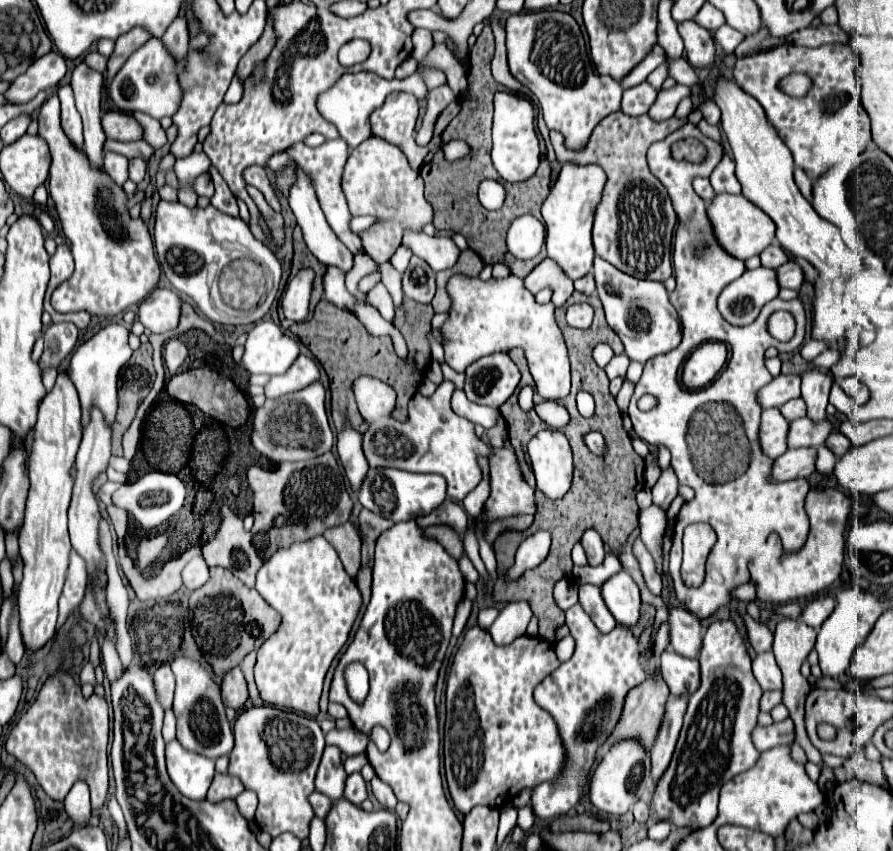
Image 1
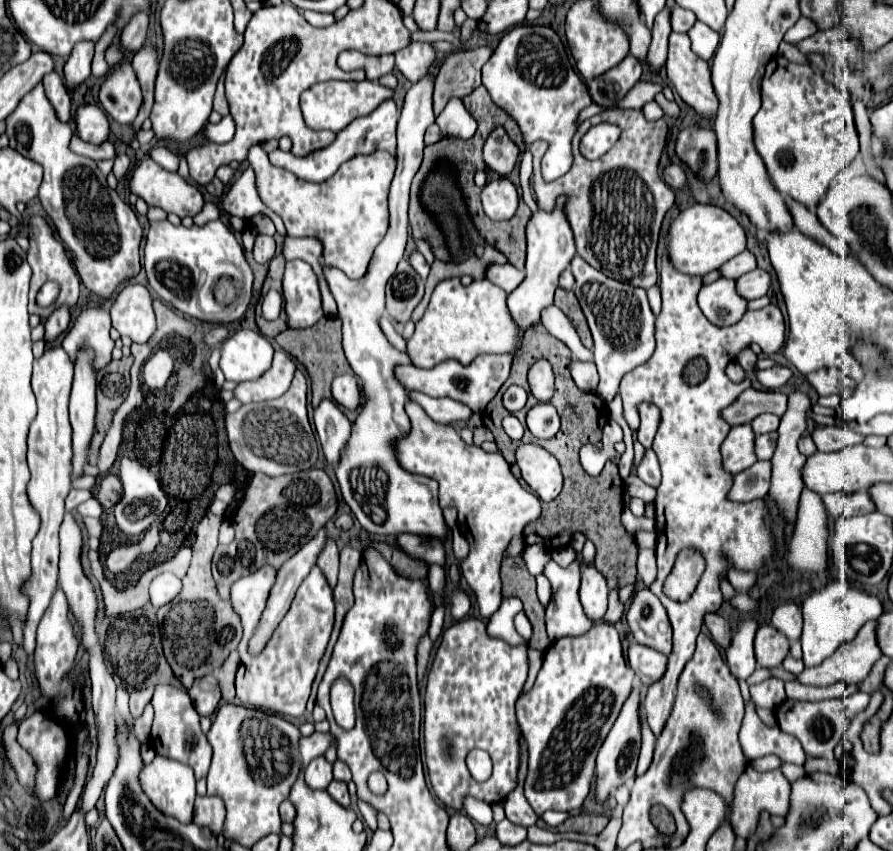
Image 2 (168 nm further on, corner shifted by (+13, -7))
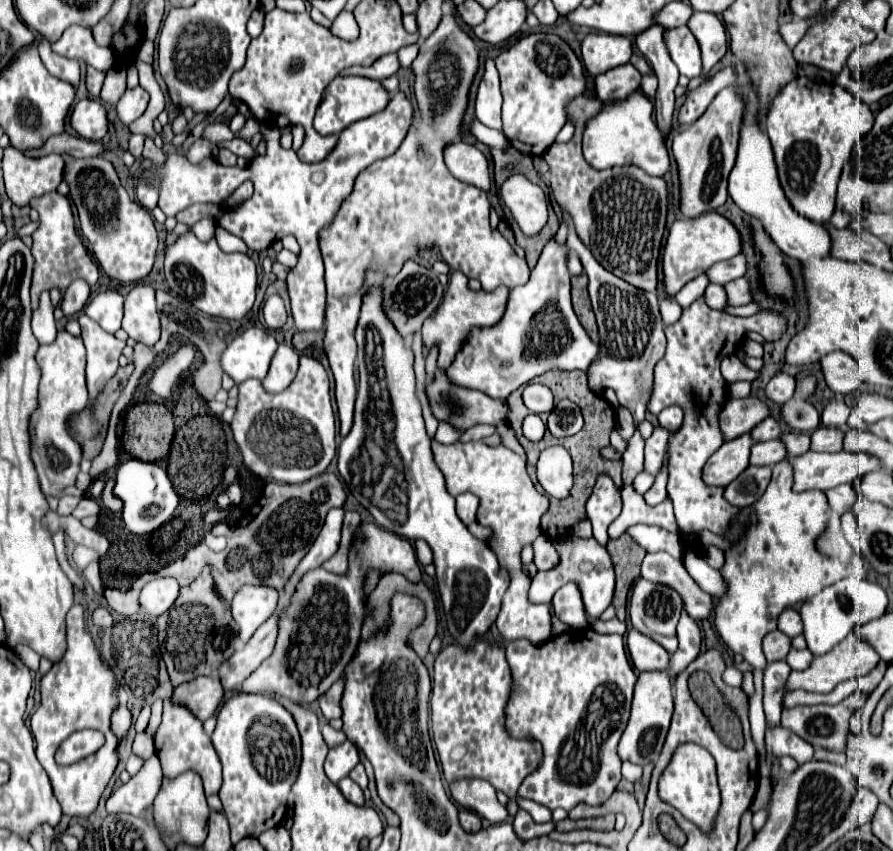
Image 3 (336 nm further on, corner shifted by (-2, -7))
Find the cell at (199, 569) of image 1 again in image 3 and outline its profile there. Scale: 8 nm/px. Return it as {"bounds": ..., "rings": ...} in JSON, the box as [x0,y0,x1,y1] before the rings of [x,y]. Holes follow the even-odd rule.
{"bounds":[140,577,180,621],"rings":[[[162,577],[162,579],[150,581],[140,593],[142,611],[154,621],[156,617],[160,617],[164,611],[172,607],[178,591],[180,591],[180,585],[174,577]]]}

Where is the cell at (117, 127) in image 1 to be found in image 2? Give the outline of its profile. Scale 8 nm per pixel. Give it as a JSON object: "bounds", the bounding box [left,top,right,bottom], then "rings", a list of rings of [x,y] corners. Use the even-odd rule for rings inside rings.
{"bounds":[75,105,109,143],"rings":[[[79,105],[75,115],[75,129],[77,135],[87,143],[103,143],[109,137],[109,121],[103,109],[97,105]]]}

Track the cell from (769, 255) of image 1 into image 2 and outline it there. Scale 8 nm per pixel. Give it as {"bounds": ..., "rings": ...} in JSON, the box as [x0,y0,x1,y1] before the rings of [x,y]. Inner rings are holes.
{"bounds":[719,251,757,279],"rings":[[[743,251],[739,255],[735,255],[733,259],[729,259],[727,263],[723,263],[719,267],[719,273],[721,277],[727,277],[727,279],[737,279],[739,275],[743,273],[749,273],[757,267],[757,261],[755,261],[755,255],[751,251]]]}

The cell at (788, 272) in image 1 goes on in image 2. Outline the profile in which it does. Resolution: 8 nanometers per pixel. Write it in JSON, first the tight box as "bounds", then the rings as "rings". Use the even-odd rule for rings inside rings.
{"bounds":[735,269,769,299],"rings":[[[753,269],[753,271],[745,273],[745,275],[741,275],[735,281],[735,287],[737,287],[737,293],[743,299],[763,297],[769,291],[769,273],[763,271],[763,269]]]}

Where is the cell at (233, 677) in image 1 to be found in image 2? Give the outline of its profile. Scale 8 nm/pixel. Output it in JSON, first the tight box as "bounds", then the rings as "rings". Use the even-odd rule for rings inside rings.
{"bounds":[187,675,221,715],"rings":[[[213,675],[195,679],[187,693],[189,693],[189,697],[195,705],[195,711],[199,715],[213,715],[213,711],[219,705],[219,699],[221,699],[221,691],[219,691],[217,679]]]}

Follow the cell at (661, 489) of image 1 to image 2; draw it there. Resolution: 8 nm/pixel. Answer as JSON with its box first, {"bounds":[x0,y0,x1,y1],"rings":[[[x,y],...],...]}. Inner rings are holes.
{"bounds":[635,449,661,487],"rings":[[[645,449],[645,455],[635,467],[635,471],[637,471],[637,477],[643,479],[647,485],[657,487],[657,483],[661,483],[661,471],[657,467],[657,457],[653,449]]]}

